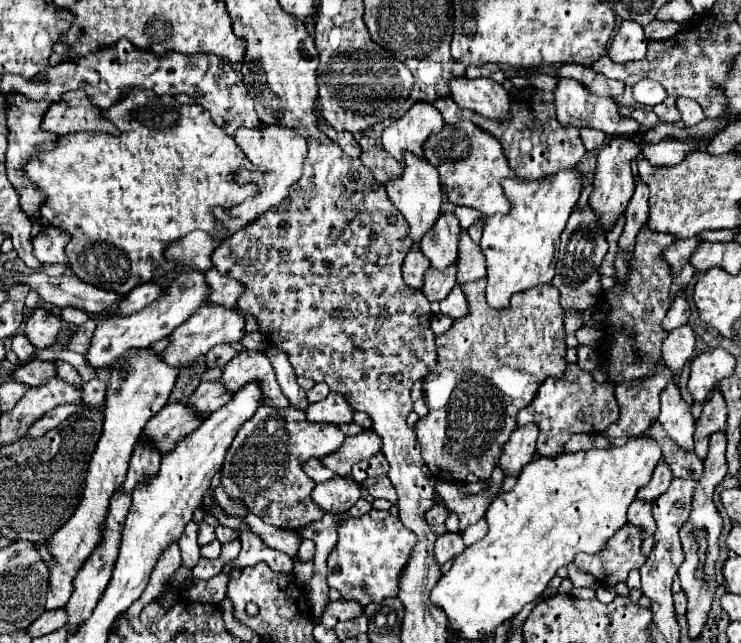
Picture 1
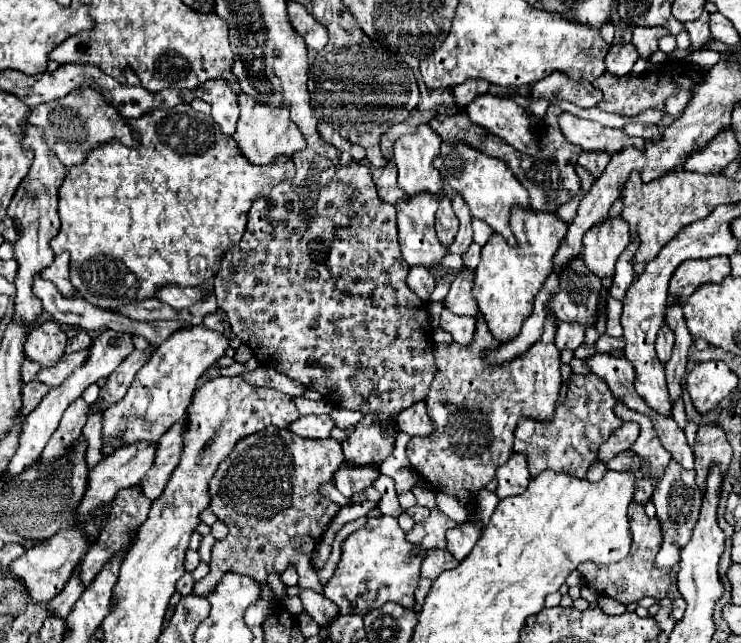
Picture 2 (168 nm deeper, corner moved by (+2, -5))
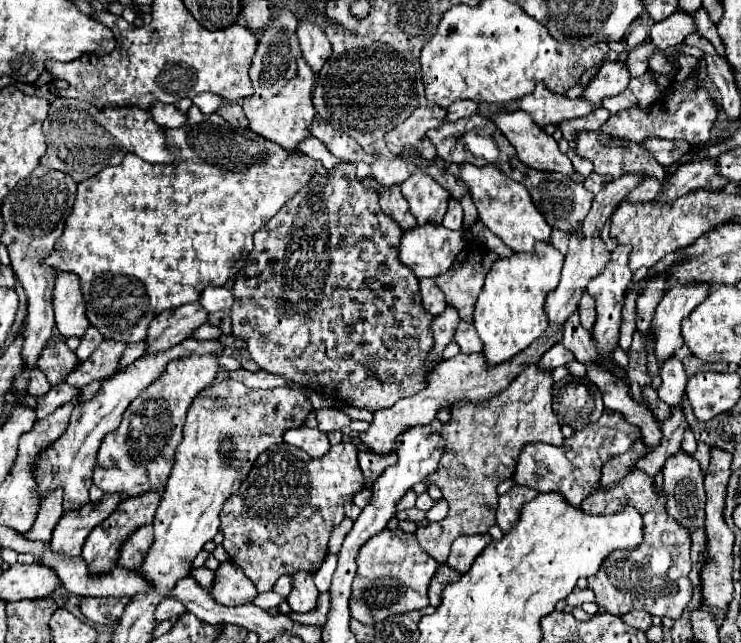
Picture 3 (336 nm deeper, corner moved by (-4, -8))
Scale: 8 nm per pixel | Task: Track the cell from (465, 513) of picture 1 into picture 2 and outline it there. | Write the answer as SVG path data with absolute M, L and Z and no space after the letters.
M471 523L457 525L455 529L447 531L447 549L455 555L455 559L461 561L471 553L471 549L479 537L481 537L481 531L475 525L471 525Z

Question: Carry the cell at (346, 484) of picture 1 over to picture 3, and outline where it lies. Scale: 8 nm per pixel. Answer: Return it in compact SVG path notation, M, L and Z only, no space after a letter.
M359 450L359 466L363 470L363 476L367 480L377 480L379 474L383 474L383 470L387 466L393 466L397 462L395 452L391 454L371 454L371 450Z

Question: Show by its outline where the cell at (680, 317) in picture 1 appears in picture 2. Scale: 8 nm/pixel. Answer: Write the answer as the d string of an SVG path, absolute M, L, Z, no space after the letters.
M663 325L661 331L657 333L657 341L655 341L655 349L657 349L657 355L663 363L669 361L671 357L671 349L675 345L675 333L669 329L669 325Z

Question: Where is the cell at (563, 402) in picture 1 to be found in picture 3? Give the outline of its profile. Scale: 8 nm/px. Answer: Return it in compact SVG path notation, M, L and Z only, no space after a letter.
M605 410L599 422L587 426L581 432L575 432L559 448L543 442L535 442L523 448L513 480L515 484L533 488L537 492L559 492L571 506L581 506L583 498L597 490L599 474L607 458L627 452L639 438L641 434L637 426L629 424L621 414L611 414L611 410Z

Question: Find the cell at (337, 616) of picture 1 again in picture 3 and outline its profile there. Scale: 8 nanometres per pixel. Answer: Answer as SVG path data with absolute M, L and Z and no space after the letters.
M293 574L293 588L287 596L287 604L293 612L311 612L317 602L317 588L313 584L313 574Z

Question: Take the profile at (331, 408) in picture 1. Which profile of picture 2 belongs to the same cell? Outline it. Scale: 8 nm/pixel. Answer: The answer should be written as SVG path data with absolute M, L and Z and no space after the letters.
M307 415L307 417L299 417L295 423L289 425L293 433L309 439L327 439L333 427L335 421L329 415Z

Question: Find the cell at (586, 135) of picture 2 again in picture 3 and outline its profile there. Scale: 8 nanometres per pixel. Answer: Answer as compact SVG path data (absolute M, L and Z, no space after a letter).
M583 132L577 140L577 154L587 158L597 174L609 174L613 178L623 174L641 174L653 176L659 182L665 180L665 168L659 166L643 146L629 144L627 148L609 148L603 142L605 140L595 132Z

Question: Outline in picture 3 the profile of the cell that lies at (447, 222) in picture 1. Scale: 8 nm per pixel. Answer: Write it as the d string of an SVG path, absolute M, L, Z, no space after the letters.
M449 198L449 210L443 218L443 226L451 228L451 230L459 230L463 226L463 210L461 210L459 202L455 202L455 198Z

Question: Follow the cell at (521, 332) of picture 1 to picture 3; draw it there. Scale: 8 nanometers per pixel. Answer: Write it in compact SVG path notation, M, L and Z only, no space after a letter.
M529 366L509 384L507 390L491 400L483 400L479 404L457 402L457 406L451 408L451 422L443 424L441 430L445 452L439 468L427 478L443 492L443 498L449 502L449 514L441 522L431 522L415 532L421 548L431 558L445 564L449 548L457 536L487 534L487 530L495 526L499 498L497 486L503 480L513 478L517 458L527 444L563 444L561 426L551 408L551 392L551 372L541 372L537 366Z

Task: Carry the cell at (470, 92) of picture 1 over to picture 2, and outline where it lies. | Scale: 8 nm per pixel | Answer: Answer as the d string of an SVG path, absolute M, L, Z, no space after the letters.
M493 93L477 95L465 107L465 113L475 125L505 139L517 151L527 155L537 153L539 141L533 133L529 115L511 97L493 95Z

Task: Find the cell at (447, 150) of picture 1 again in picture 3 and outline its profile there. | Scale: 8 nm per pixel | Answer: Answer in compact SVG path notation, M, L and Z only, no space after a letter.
M461 164L459 166L459 178L465 182L465 186L471 190L471 198L475 202L475 208L479 212L481 222L499 236L509 248L515 252L533 252L535 242L549 242L551 226L545 222L545 218L539 214L535 204L531 202L531 196L527 188L511 178L507 178L497 166L473 166L473 164Z

